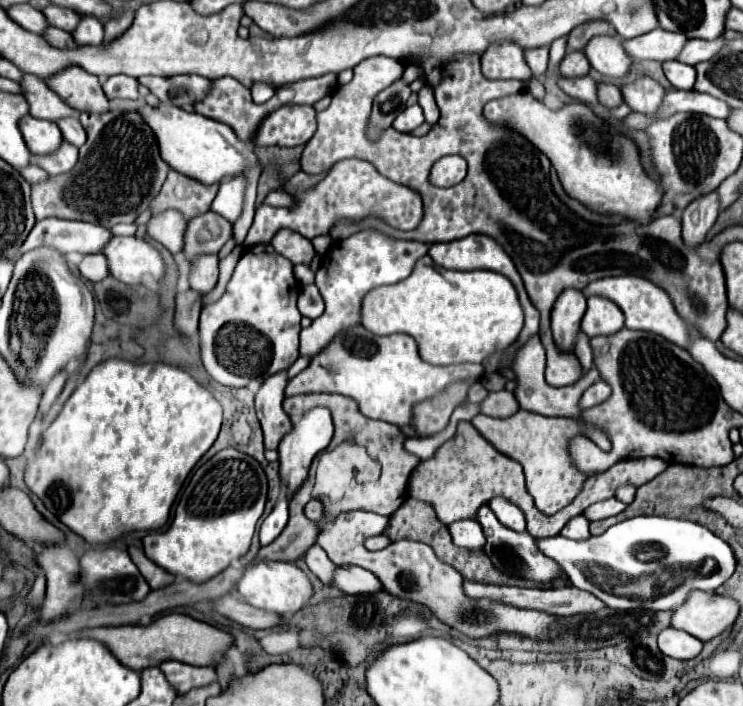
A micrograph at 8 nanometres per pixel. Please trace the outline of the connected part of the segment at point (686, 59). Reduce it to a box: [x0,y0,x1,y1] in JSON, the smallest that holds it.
[675,36,725,66]

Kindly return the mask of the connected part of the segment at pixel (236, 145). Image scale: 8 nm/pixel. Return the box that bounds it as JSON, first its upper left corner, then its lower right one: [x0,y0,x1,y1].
[143,106,259,184]

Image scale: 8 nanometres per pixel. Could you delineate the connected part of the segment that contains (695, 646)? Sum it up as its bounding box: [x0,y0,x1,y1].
[659,628,703,660]

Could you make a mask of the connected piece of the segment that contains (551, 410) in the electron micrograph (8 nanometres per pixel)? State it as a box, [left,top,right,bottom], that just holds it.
[513,336,611,452]

